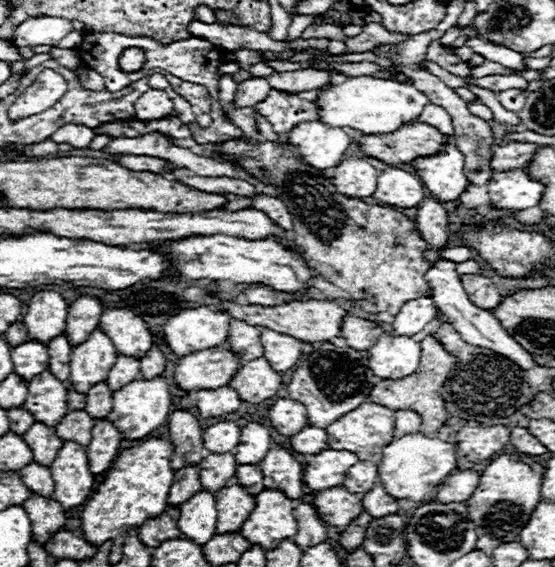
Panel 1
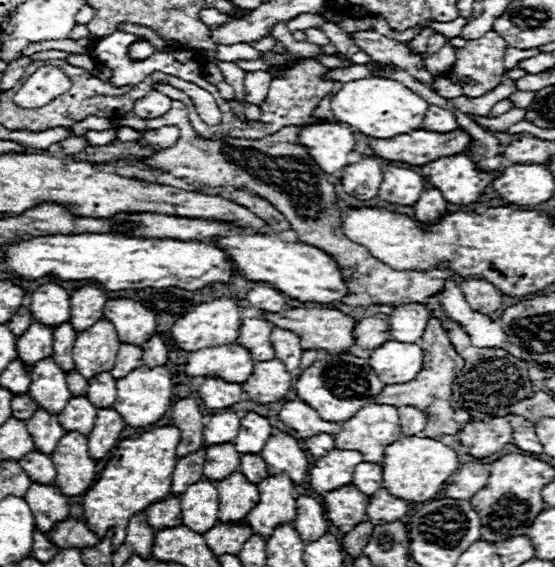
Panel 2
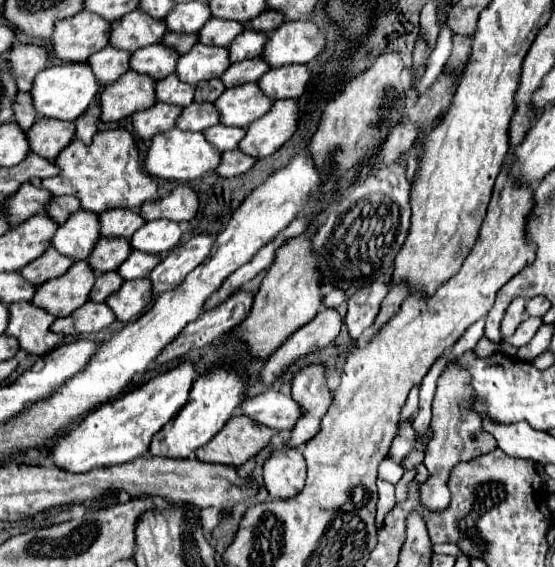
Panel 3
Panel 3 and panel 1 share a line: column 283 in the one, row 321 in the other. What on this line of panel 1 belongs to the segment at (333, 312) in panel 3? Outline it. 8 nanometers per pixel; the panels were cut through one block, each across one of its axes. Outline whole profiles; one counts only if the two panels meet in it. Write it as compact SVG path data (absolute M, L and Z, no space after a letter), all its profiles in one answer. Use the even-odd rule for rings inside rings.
M348 316L344 320L344 326L342 326L342 338L354 350L368 350L384 334L386 332L376 322L370 322L370 320L364 320L364 318L356 318L356 316Z

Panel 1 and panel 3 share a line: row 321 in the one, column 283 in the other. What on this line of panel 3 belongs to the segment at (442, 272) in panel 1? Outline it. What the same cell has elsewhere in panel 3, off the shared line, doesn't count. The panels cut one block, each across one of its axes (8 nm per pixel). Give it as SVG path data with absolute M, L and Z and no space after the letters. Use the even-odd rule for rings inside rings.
M298 448L272 450L264 460L264 486L274 498L288 498L300 492L306 478L306 460Z

